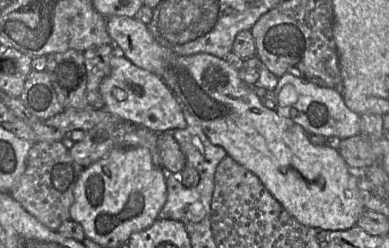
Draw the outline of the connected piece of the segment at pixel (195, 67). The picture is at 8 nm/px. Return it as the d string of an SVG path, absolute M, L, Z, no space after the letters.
M112 16L107 18L107 30L112 39L112 45L114 45L115 53L122 53L128 60L130 60L134 65L149 72L156 74L173 92L173 94L178 99L179 103L183 108L185 108L199 123L203 132L208 137L210 142L214 145L223 147L227 155L232 157L239 164L250 170L254 173L267 190L273 195L273 197L284 207L284 209L293 216L301 224L313 227L313 228L322 228L328 231L333 230L347 230L356 226L357 221L360 216L366 211L365 205L361 198L359 190L359 179L362 176L355 172L343 157L339 154L338 150L333 149L328 146L318 146L311 143L309 140L309 134L298 124L295 124L292 120L280 116L275 110L266 108L260 101L258 95L251 89L251 87L246 84L239 75L239 70L236 70L230 64L228 64L224 59L216 57L207 53L198 53L189 56L181 56L175 54L173 51L168 48L160 45L153 35L151 34L148 25L145 25L141 21L137 20L135 17L128 16Z

